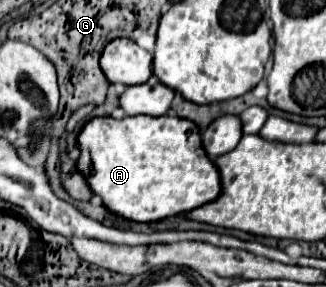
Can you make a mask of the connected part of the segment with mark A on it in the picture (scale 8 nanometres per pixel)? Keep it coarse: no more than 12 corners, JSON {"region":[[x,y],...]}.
{"region":[[180,116],[82,128],[108,210],[154,222],[214,202],[218,168]]}

